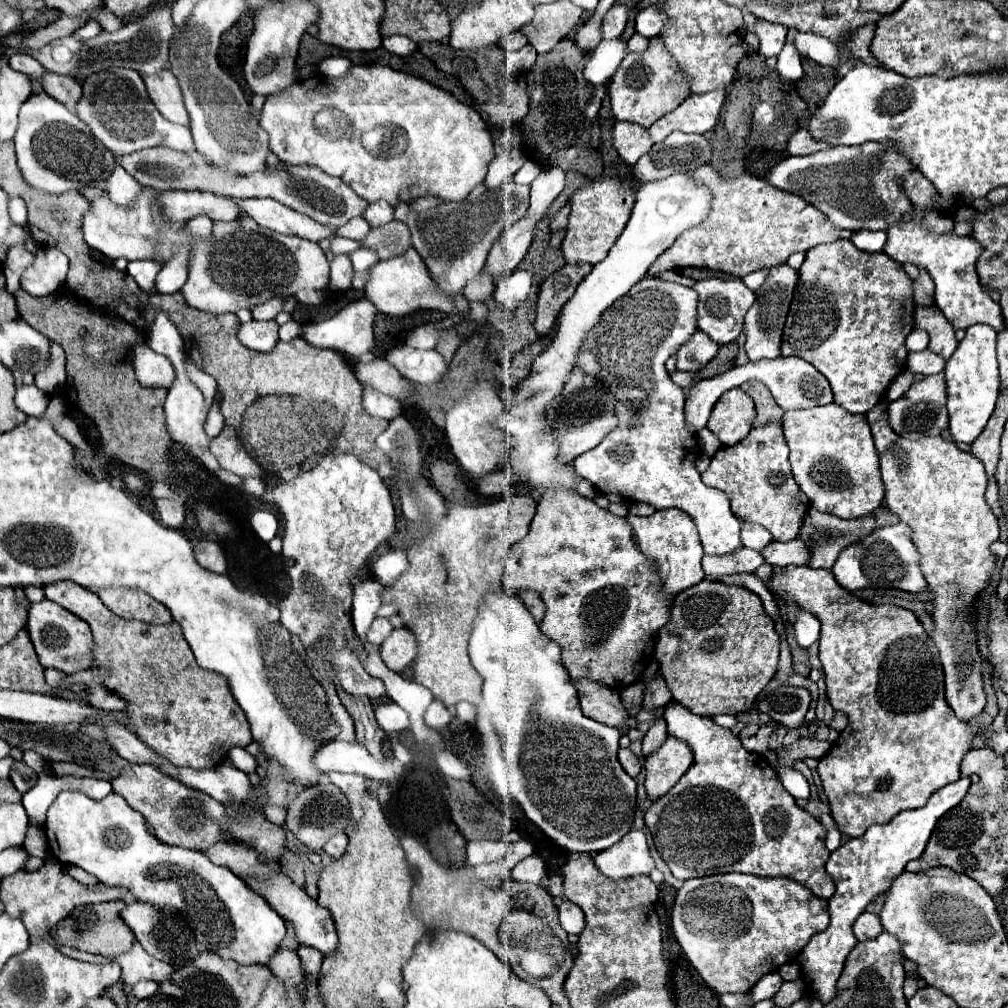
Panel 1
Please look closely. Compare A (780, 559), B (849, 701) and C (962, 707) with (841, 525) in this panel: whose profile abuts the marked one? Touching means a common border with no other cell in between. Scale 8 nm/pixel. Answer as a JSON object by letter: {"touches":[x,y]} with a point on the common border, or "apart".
{"A":{"touches":[807,548]},"B":{"touches":[818,568]},"C":{"touches":[892,511]}}

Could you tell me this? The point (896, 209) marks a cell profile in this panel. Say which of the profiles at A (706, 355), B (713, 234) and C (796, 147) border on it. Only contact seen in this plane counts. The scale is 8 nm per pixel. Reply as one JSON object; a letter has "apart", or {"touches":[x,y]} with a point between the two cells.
{"A":"apart","B":{"touches":[808,202]},"C":{"touches":[811,153]}}

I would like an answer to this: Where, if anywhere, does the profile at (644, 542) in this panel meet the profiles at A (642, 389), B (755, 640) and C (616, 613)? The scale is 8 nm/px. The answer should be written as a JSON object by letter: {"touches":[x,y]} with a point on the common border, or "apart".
{"A":{"touches":[692,522]},"B":{"touches":[690,587]},"C":{"touches":[648,558]}}

